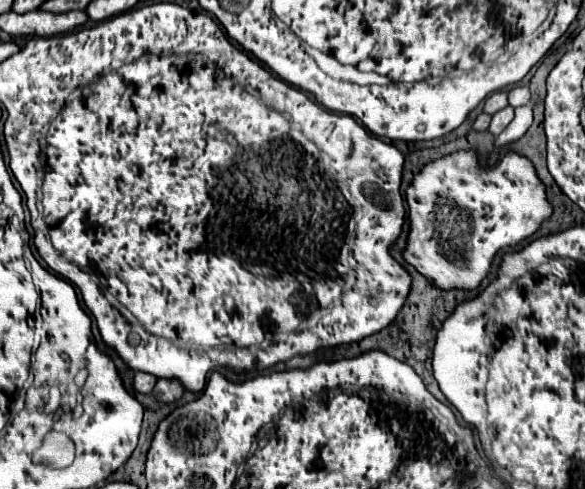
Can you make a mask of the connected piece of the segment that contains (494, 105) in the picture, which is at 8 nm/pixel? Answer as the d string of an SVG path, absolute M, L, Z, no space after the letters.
M495 91L495 93L491 93L489 97L487 97L487 101L485 101L485 113L489 113L489 115L493 115L493 113L497 113L499 109L503 109L503 107L507 107L509 103L507 103L507 91Z

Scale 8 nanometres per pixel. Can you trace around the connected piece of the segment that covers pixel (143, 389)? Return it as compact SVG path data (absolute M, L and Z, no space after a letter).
M137 371L135 373L135 379L133 379L133 385L139 393L151 393L153 387L157 383L157 377L149 375L149 373L143 373L143 371Z

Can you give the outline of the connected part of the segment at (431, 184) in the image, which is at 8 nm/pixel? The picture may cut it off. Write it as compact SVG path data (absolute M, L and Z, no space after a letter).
M473 147L429 161L413 177L411 185L405 191L405 197L409 205L409 235L401 255L427 279L429 285L441 291L477 289L485 275L489 275L493 257L501 249L515 247L523 239L535 235L541 229L543 221L553 213L553 205L547 199L543 181L535 173L535 165L515 151L507 151L491 167L481 163L479 151Z

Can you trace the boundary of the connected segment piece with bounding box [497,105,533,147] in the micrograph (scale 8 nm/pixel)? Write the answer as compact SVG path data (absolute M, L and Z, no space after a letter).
M523 105L515 109L515 119L509 123L509 127L497 137L497 147L507 145L511 141L517 141L519 137L523 137L523 133L531 127L533 123L533 109L531 105Z

